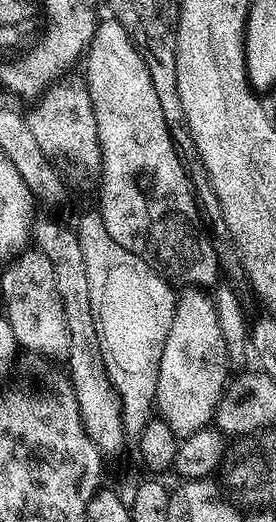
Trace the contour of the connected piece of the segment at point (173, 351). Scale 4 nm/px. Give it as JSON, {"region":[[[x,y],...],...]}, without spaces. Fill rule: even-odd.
{"region":[[[204,291],[182,292],[185,293],[177,296],[177,309],[173,311],[171,330],[163,346],[155,399],[156,415],[165,420],[179,438],[214,423],[217,405],[231,376],[229,351],[221,319],[217,317],[217,305]]]}

